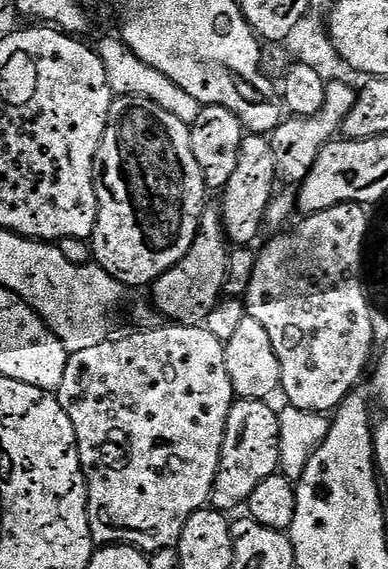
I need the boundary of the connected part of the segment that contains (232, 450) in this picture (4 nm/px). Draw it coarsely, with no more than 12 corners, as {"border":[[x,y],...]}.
{"border":[[267,400],[228,416],[211,508],[243,506],[280,467]]}

